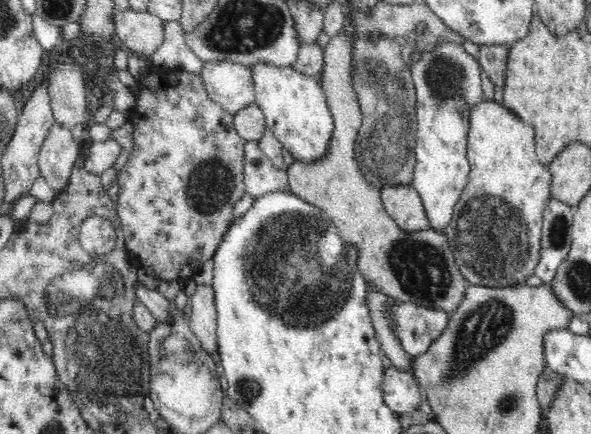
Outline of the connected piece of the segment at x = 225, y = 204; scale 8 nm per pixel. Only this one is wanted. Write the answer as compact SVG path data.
M154 61L150 67L148 79L137 82L137 89L133 94L133 107L131 109L131 121L135 125L134 139L135 146L129 156L128 161L120 171L117 179L119 193L115 205L116 214L121 221L121 228L125 235L127 251L135 262L148 264L156 267L160 271L163 281L176 279L190 279L197 275L202 263L208 262L215 255L216 249L223 241L225 233L231 226L232 211L234 205L247 193L247 184L243 180L242 146L245 142L233 128L233 115L227 112L222 106L210 99L206 89L203 87L202 78L196 72L187 72L178 67L166 67L166 65L156 65Z

